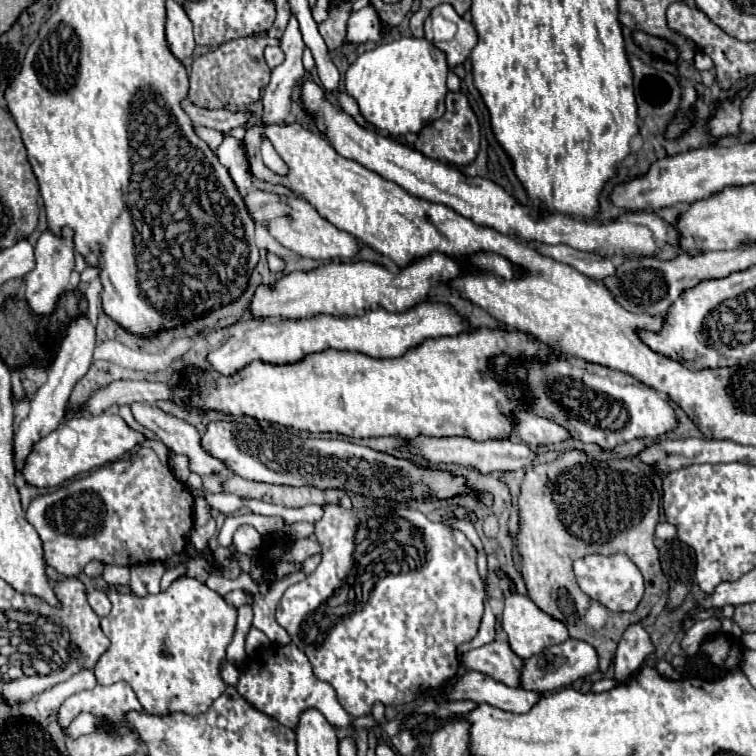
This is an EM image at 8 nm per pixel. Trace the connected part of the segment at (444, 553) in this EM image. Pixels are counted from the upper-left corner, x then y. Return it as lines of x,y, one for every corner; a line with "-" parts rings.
329,504
329,506
325,506
323,518
319,522
315,522
315,538
321,544
323,560
317,566
317,570
313,574
309,574
303,582
297,582
285,590
285,594
277,606
275,618
289,632
293,644
299,646
307,654
309,662
313,664
315,676
319,680
329,682
335,688
339,704
351,716
369,714
375,702
383,702
385,706
403,706
403,704
415,702
419,698
427,698
427,694
433,688
441,686
441,682
455,676
455,672
457,672
455,650
459,644
475,638
481,616
483,616
483,598
485,598
485,586
477,572
477,552
463,532
459,532
457,528
451,528
447,524
441,524
441,522
431,522
425,514
421,514
419,510
413,510
409,506
395,506
395,508
367,506
361,510
353,510
353,508
345,510
339,504

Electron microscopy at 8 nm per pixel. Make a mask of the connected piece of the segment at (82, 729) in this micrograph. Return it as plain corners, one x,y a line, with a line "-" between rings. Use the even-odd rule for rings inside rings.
79,714
79,718
75,718
75,722
71,722
71,726
67,728
67,734
71,734
71,738
89,734
91,730
97,730
97,722
99,720
93,714

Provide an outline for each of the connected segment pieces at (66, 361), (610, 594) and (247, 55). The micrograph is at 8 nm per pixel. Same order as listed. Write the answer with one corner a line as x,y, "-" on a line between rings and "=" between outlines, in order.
79,316
67,328
67,334
65,334
65,338
63,338
63,342
59,346
59,352
57,352
57,360
49,368
47,382
31,398
31,412
29,412
29,416
15,430
13,462
15,462
17,474
21,472
21,468
25,464
25,458
29,456
33,444
39,442
43,436
47,436
49,432
53,432
63,422
65,408
67,408
67,402
69,402
69,394
71,394
73,386
77,384
77,380
81,376
85,376
85,372
89,370
89,366
93,362
93,348
95,348
95,326
91,324
89,318
=
589,554
589,556
577,558
573,562
573,570
577,576
579,588
589,598
601,602
603,606
607,606
613,612
631,612
637,608
637,604
643,598
643,590
645,590
643,588
643,576
627,554
611,554
611,556
=
247,36
221,44
215,52
203,54
193,62
193,70
189,74
191,88
189,100
199,108
225,108
225,106
249,106
259,100
261,88
267,86
271,68
265,66
263,48
267,44
279,44
279,38
269,36

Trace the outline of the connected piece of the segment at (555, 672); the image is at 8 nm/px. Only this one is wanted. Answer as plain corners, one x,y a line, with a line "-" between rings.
569,638
567,642
558,644
543,650
541,654
524,660
523,662
523,688
527,690
539,690
539,692
547,692
547,690
555,690
557,686
569,686
573,684
577,678
585,678
589,674
593,674
597,670
599,658
597,658
597,650
583,642
583,640
573,640

